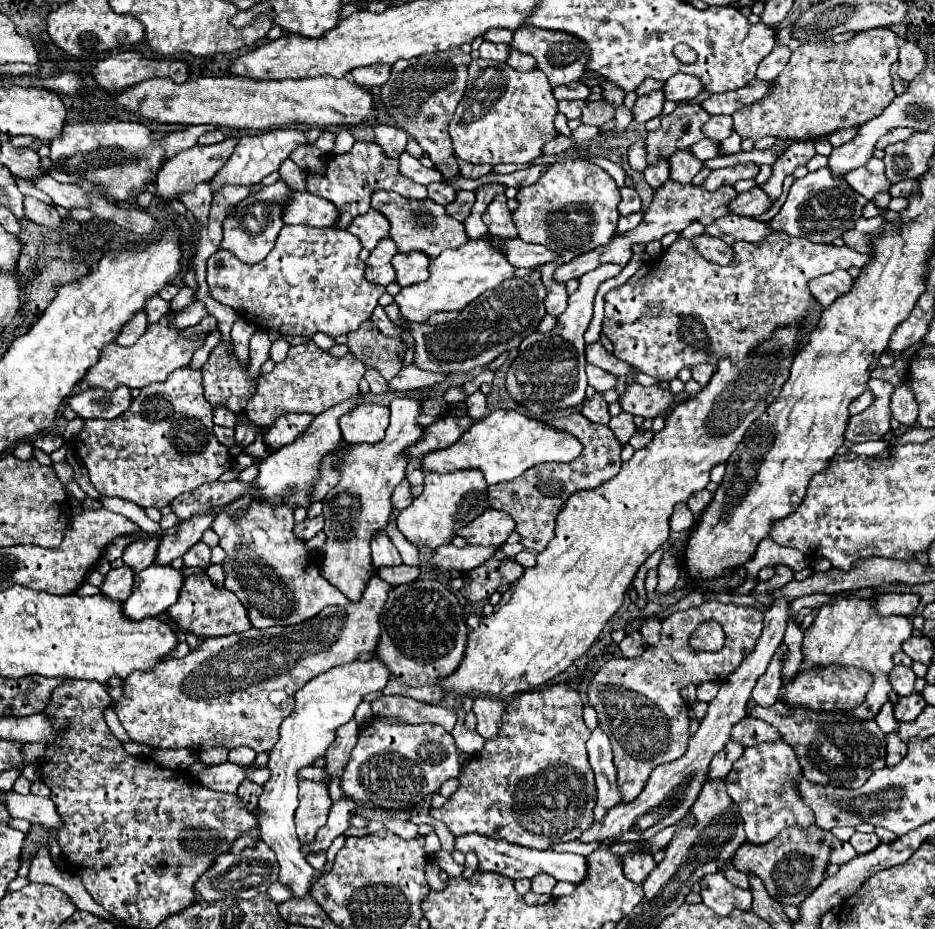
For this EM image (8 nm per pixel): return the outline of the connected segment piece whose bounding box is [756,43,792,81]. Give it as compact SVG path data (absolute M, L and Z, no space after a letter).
M776 43L776 47L772 49L772 53L760 63L756 77L764 79L764 81L776 79L780 75L780 71L786 67L786 63L790 61L790 55L792 55L792 51L788 49L788 45Z

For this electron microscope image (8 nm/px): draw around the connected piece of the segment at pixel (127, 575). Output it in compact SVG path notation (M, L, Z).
M122 565L120 569L110 569L100 587L100 593L106 593L106 597L110 599L126 601L130 597L132 587L134 587L134 571L132 567Z

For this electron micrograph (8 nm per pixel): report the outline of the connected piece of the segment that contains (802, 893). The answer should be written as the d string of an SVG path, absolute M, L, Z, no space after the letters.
M816 825L810 827L786 827L776 835L770 843L754 845L754 843L742 843L732 857L732 863L742 873L756 873L764 885L770 897L774 897L780 903L792 903L798 905L802 899L806 899L826 877L826 867L830 863L844 865L856 857L854 847L848 841L840 841L830 831L822 831Z

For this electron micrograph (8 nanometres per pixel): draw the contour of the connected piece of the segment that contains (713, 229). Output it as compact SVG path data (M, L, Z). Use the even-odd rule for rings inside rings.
M724 215L716 219L712 225L708 225L706 233L732 245L736 241L762 241L774 231L770 229L768 221L758 221L740 215Z

